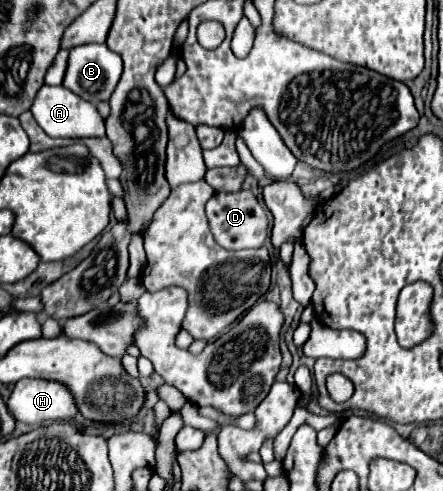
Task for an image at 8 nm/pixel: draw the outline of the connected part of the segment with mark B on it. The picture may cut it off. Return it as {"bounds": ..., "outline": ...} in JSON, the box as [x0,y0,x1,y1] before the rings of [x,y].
{"bounds":[64,44,122,102],"outline":[[[82,44],[70,50],[64,86],[88,102],[100,102],[110,98],[120,80],[120,74],[122,74],[122,60],[116,52],[108,50],[106,44]]]}

